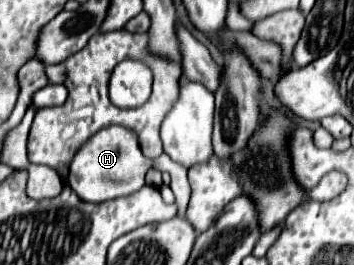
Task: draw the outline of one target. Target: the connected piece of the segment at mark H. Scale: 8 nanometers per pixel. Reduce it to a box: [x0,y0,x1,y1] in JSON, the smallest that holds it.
[68,125,156,203]

